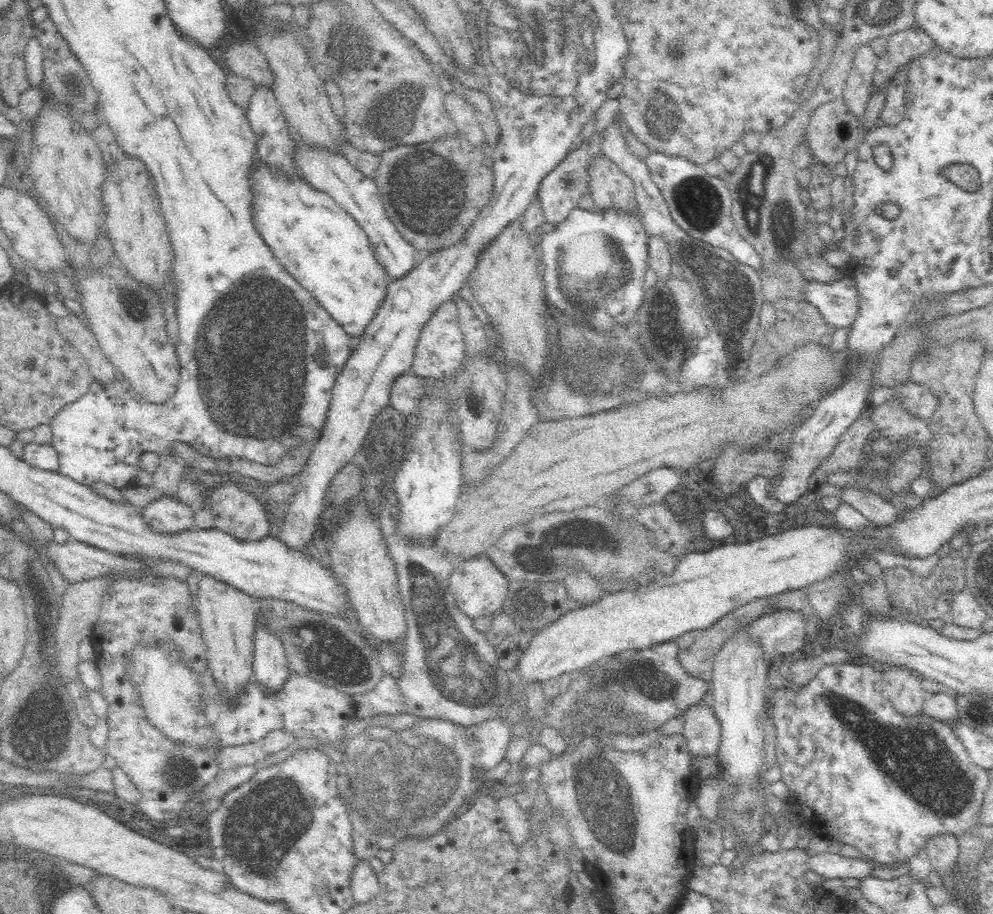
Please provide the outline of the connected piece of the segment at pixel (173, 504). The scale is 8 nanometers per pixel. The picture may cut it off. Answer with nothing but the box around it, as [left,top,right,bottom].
[142,495,194,534]

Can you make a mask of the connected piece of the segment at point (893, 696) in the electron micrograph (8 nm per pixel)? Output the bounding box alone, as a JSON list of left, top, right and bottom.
[882,664,928,715]

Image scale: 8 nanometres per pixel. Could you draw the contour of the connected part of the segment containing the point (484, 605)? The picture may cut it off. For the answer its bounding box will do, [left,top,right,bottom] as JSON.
[449,557,509,618]

